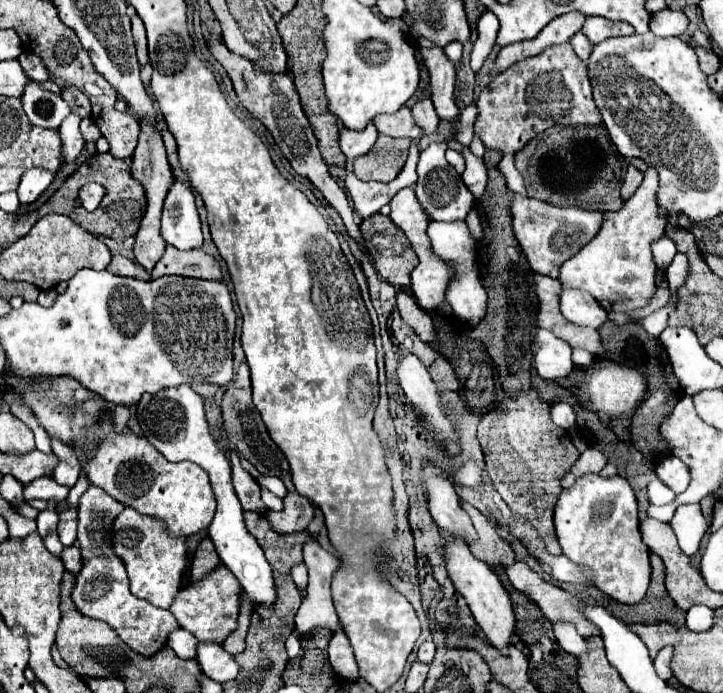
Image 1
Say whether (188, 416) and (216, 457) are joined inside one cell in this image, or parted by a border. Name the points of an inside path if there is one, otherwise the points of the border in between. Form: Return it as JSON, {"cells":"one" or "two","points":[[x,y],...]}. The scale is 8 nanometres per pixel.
{"cells":"one","points":[[204,450]]}

